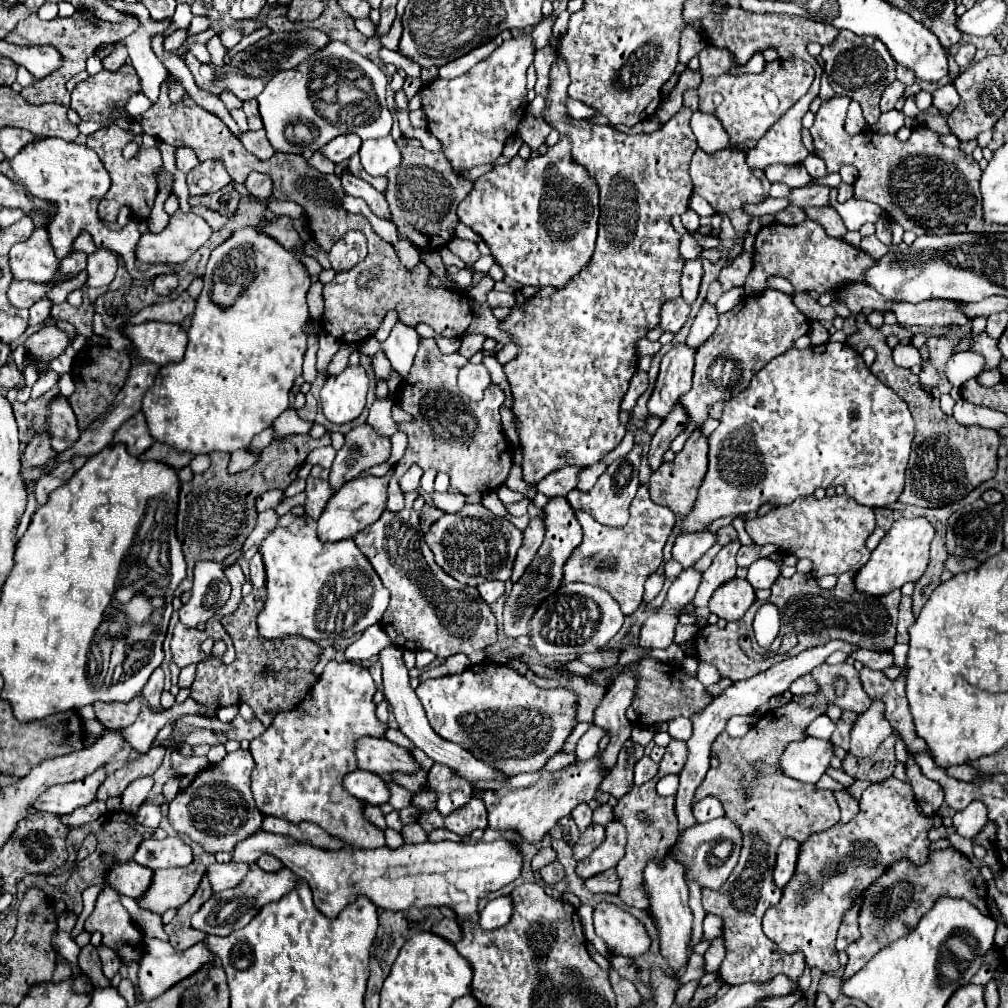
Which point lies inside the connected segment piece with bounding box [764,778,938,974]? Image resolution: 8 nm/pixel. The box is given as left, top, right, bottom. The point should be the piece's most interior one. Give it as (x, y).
(888, 828)

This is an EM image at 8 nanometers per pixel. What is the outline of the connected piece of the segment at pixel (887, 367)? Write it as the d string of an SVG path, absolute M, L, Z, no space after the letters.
M856 316L856 334L848 338L848 344L862 352L864 344L872 346L876 350L876 360L870 366L872 374L880 378L888 388L892 388L902 400L906 400L914 420L916 420L916 436L912 442L912 454L906 470L906 488L900 496L902 504L920 506L920 508L942 508L956 500L962 500L966 494L970 494L976 486L984 484L986 480L994 478L996 474L996 460L998 460L998 444L1000 438L994 430L982 428L982 426L962 426L954 418L946 416L940 410L940 392L937 388L922 388L918 376L914 376L908 368L900 368L892 360L892 348L886 344L884 334L876 328L872 328L866 322L866 316Z

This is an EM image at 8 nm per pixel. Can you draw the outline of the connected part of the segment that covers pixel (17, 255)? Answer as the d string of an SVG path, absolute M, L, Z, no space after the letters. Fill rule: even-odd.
M36 228L30 240L12 246L10 268L16 280L56 282L72 278L60 274L60 260L54 256L46 228Z

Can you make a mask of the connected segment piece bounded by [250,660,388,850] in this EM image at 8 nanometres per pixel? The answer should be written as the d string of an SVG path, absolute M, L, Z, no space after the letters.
M328 662L326 670L322 672L318 684L306 694L306 698L288 712L280 712L272 726L258 738L250 742L250 754L254 758L254 770L250 776L250 788L256 800L258 810L264 816L284 818L292 824L312 822L324 828L328 834L342 838L352 848L380 848L384 846L384 834L378 830L366 816L364 804L350 796L342 784L348 772L358 770L358 762L354 756L354 742L362 736L376 736L382 738L388 730L388 724L376 718L376 704L374 696L376 684L368 672L368 668L352 662Z

